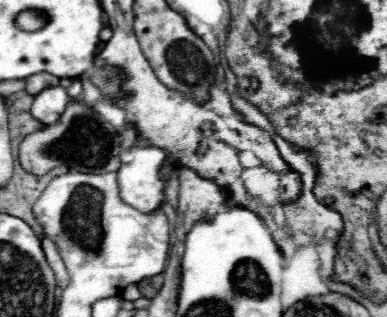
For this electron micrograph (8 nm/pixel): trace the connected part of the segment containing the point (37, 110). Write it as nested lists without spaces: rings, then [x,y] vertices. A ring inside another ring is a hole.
[[[48,87],[48,89],[42,89],[36,97],[34,97],[34,103],[32,103],[32,117],[36,117],[40,123],[44,125],[50,125],[54,123],[62,113],[64,113],[64,107],[66,107],[66,101],[68,101],[68,93],[64,87]]]

